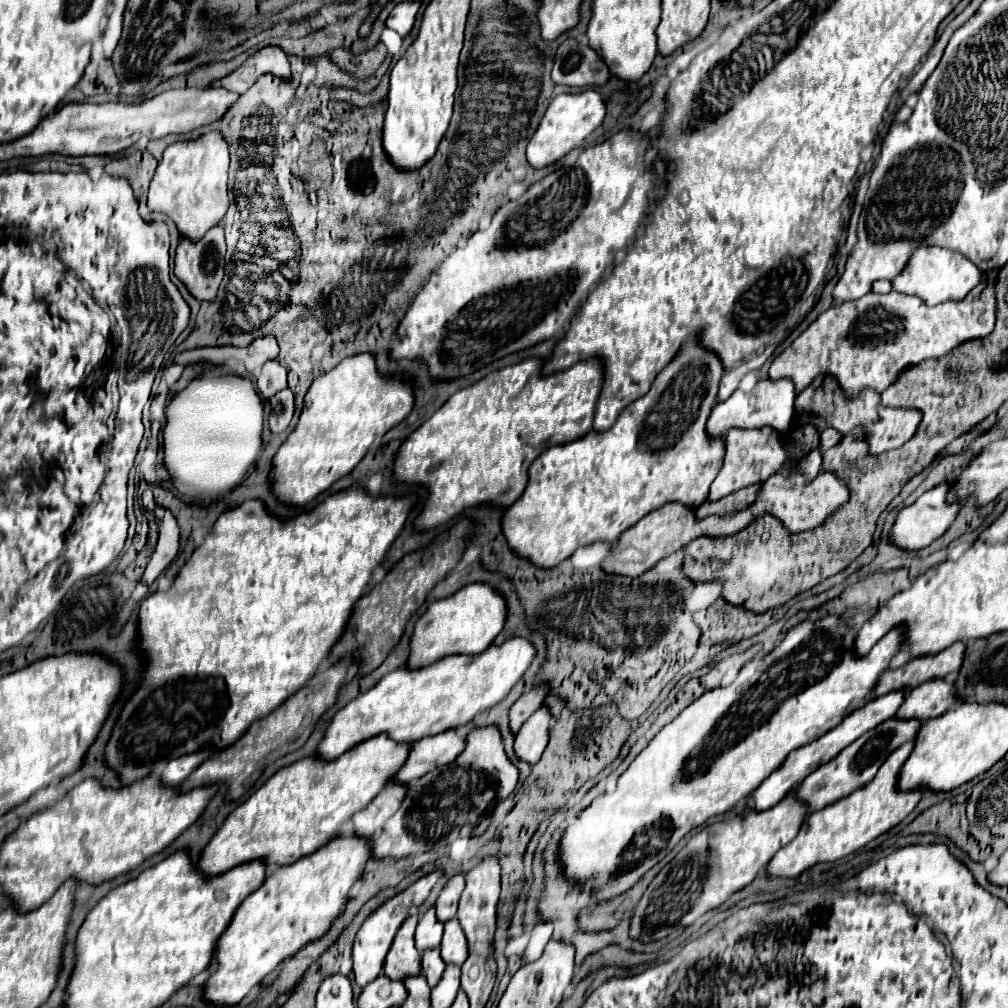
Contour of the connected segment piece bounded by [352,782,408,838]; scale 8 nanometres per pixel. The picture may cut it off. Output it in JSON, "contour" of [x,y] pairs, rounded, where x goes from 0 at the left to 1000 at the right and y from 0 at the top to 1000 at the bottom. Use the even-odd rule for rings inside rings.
{"contour":[[[397,776],[383,780],[363,802],[353,806],[353,810],[349,812],[351,825],[355,825],[355,829],[373,831],[379,825],[381,815],[397,802],[403,784],[405,778],[397,778]]]}

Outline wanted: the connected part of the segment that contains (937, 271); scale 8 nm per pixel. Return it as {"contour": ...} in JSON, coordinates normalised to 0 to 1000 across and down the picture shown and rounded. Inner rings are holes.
{"contour":[[[915,242],[905,248],[899,266],[885,278],[885,284],[891,290],[907,292],[915,296],[921,304],[929,304],[940,298],[954,298],[972,278],[974,278],[974,270],[970,270],[970,266],[952,250]]]}

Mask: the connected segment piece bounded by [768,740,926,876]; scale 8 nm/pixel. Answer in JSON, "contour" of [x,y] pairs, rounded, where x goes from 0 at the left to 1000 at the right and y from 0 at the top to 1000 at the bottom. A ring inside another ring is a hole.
{"contour":[[[907,734],[895,738],[891,744],[887,744],[879,752],[879,756],[873,760],[873,764],[865,776],[861,776],[857,782],[851,782],[845,788],[829,794],[827,798],[821,798],[815,804],[810,804],[808,808],[804,808],[804,812],[800,812],[800,815],[796,817],[792,829],[784,837],[780,837],[776,843],[772,843],[772,847],[764,853],[762,867],[792,869],[796,863],[800,863],[812,855],[827,855],[827,853],[855,841],[857,837],[861,837],[875,825],[883,823],[891,815],[895,815],[909,802],[913,792],[919,788],[917,782],[907,782],[901,786],[891,782],[893,764],[897,760],[897,756],[901,754],[906,742]]]}

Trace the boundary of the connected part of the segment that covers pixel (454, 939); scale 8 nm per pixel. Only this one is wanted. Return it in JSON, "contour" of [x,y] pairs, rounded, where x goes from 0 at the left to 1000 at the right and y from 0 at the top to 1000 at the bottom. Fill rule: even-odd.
{"contour":[[[452,911],[442,915],[437,944],[438,944],[438,950],[442,952],[442,956],[458,958],[464,950],[464,933],[462,933],[462,929],[456,921],[456,915]]]}

